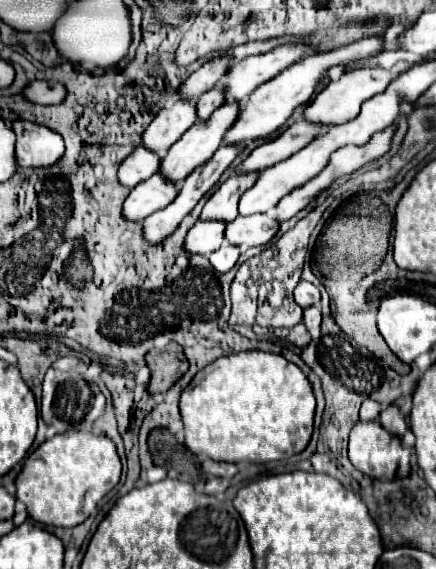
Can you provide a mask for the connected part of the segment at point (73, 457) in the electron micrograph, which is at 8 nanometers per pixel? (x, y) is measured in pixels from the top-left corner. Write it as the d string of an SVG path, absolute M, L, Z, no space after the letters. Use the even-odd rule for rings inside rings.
M66 430L40 444L16 478L16 498L26 504L30 516L46 526L72 528L82 524L96 504L118 484L122 462L108 436L86 430Z

